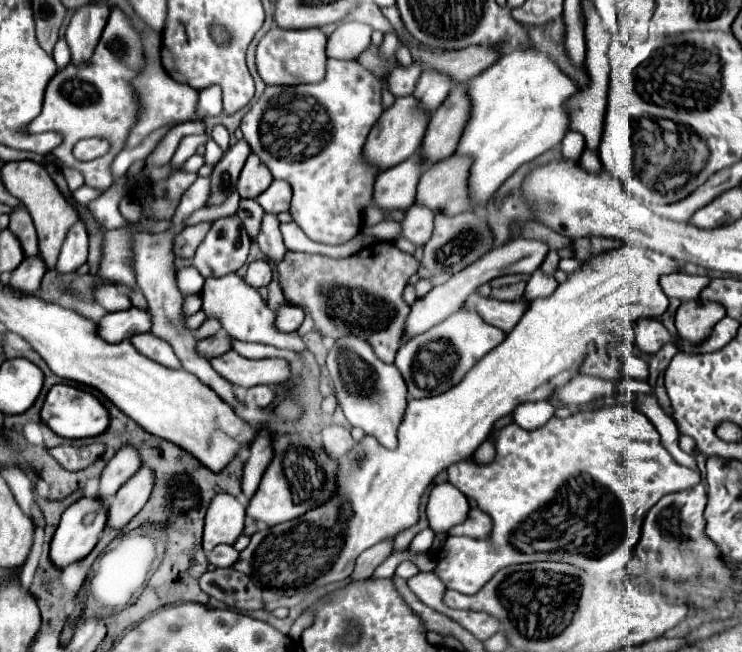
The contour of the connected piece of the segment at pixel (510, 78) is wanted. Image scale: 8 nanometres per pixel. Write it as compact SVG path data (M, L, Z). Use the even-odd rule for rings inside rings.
M534 46L504 54L498 62L470 80L468 94L472 100L472 116L464 128L456 154L474 158L470 168L470 196L476 214L484 212L492 194L522 164L532 162L562 142L570 126L566 102L578 94L578 90L580 86L568 78L546 52Z

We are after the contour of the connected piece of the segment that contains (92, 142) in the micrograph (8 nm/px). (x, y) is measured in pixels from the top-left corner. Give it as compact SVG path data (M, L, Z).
M86 138L86 140L80 140L74 146L74 156L78 160L94 160L94 158L104 156L109 150L110 143L108 143L108 140L102 140L102 138Z

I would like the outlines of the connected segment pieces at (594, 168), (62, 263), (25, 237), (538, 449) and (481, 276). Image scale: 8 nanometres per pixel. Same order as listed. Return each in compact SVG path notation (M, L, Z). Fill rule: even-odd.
M584 148L582 156L580 156L580 164L582 164L582 168L586 168L586 170L590 170L590 172L602 172L600 156L598 156L598 152L594 152L594 150Z
M82 222L74 224L62 244L58 262L56 262L56 270L58 272L74 272L78 270L88 256L88 234L86 234L86 226Z
M22 204L10 214L10 226L8 228L20 238L26 256L32 256L34 252L38 252L38 238L36 238L36 230L32 224L32 216Z
M617 403L614 406L603 406L598 409L590 410L590 412L576 412L570 418L553 417L550 422L546 422L542 428L536 430L524 430L518 428L516 424L508 424L506 428L496 432L496 460L492 464L474 464L470 460L462 460L458 464L452 464L448 468L448 480L450 484L458 486L458 490L462 490L464 494L470 496L486 496L486 498L476 498L480 508L486 508L486 514L492 518L494 526L492 532L488 536L488 540L474 540L466 536L448 536L444 548L442 548L442 562L436 562L436 574L446 588L459 591L466 595L473 595L486 584L486 580L490 580L494 576L494 572L502 570L506 564L522 564L522 562L534 562L534 560L558 560L558 562L568 562L568 564L578 564L578 568L586 568L586 572L590 574L612 574L618 568L624 568L632 556L634 546L640 540L640 530L642 530L642 522L648 514L648 510L664 496L676 490L686 490L692 488L694 484L698 484L698 472L690 470L686 466L680 466L670 452L662 446L660 442L660 434L656 432L656 428L652 426L652 422L635 407L625 406L625 404Z
M514 238L506 244L500 244L500 246L494 246L486 256L482 256L482 260L470 264L468 268L464 268L462 272L454 274L446 284L440 284L440 286L434 286L426 296L418 298L412 306L412 312L406 320L406 340L410 340L412 336L420 334L420 332L426 332L430 330L434 324L442 322L444 318L448 318L450 314L458 312L460 306L464 304L464 300L480 286L480 284L486 284L490 282L492 278L498 278L498 276L506 276L506 274L532 274L534 270L537 270L546 255L550 251L549 246L538 240L524 240L524 238Z

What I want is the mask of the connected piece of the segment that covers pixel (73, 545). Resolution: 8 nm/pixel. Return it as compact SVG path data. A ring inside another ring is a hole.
M92 496L92 498L80 498L80 500L76 500L62 514L60 526L58 526L56 534L54 534L54 540L52 540L52 546L50 546L50 558L52 558L52 562L58 568L66 568L68 564L82 560L96 546L100 534L106 528L106 520L108 520L108 514L106 514L104 502L100 498Z

